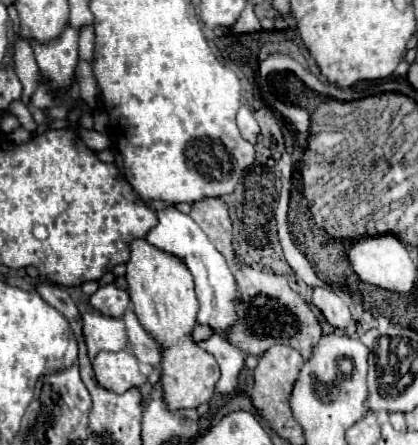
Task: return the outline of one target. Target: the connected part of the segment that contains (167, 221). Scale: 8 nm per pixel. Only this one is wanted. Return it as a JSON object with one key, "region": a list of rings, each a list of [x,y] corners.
{"region":[[[168,205],[168,207],[164,207],[162,211],[156,211],[156,213],[158,213],[158,225],[148,233],[146,241],[150,245],[162,249],[162,251],[168,251],[168,253],[180,257],[188,265],[190,273],[194,275],[196,295],[198,295],[198,301],[200,301],[198,323],[210,325],[216,333],[226,335],[226,329],[238,321],[236,303],[240,301],[240,293],[238,293],[234,275],[228,269],[226,259],[208,241],[204,231],[192,221],[192,217],[180,213],[174,205]]]}

